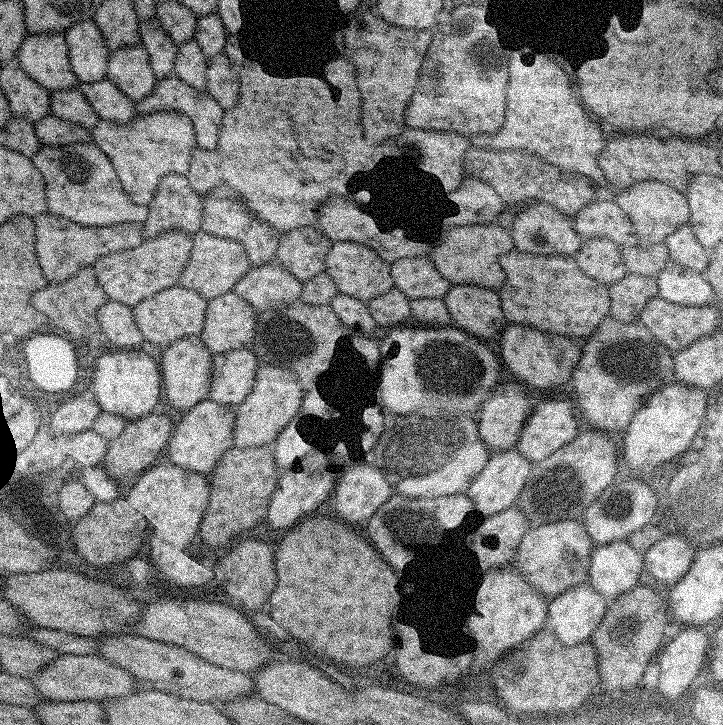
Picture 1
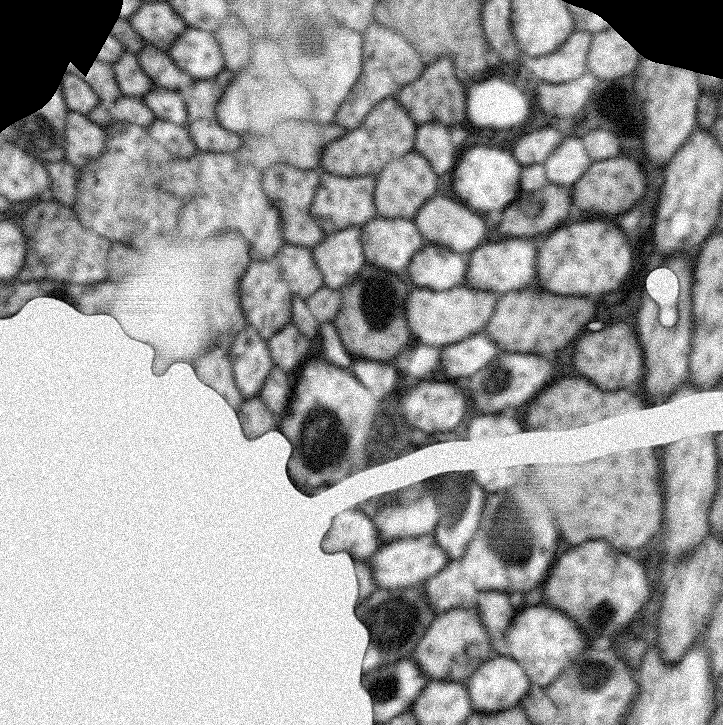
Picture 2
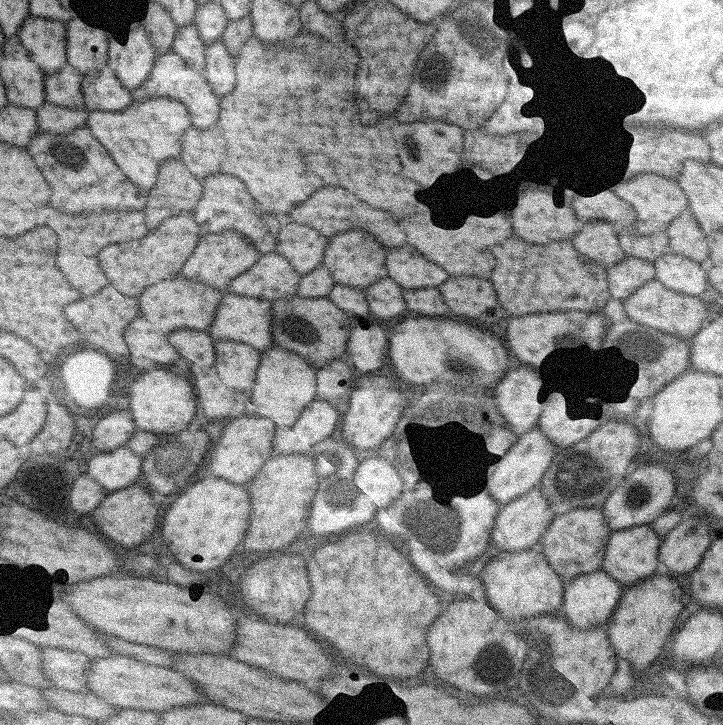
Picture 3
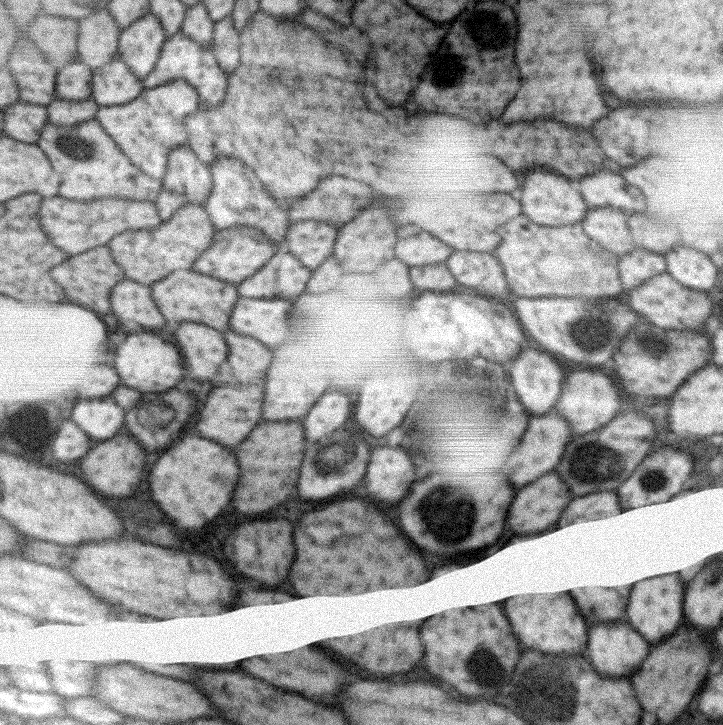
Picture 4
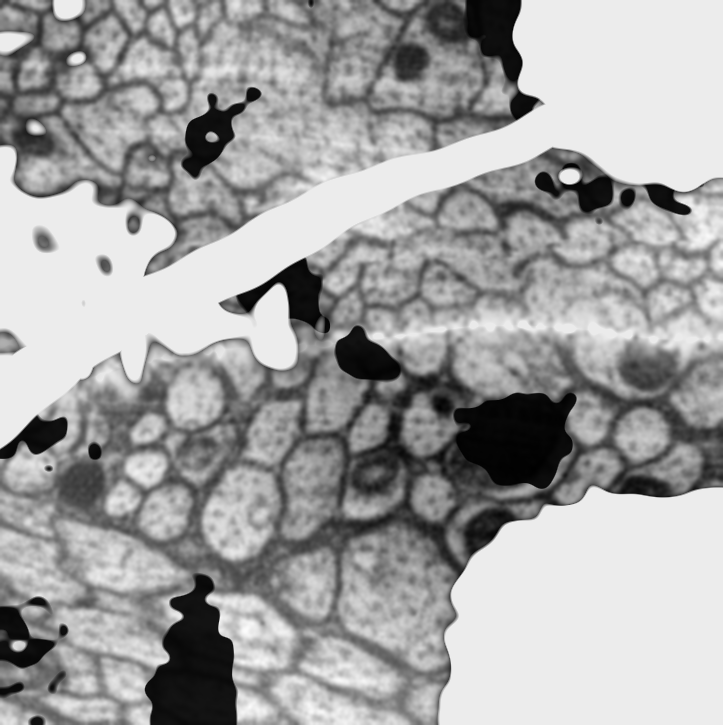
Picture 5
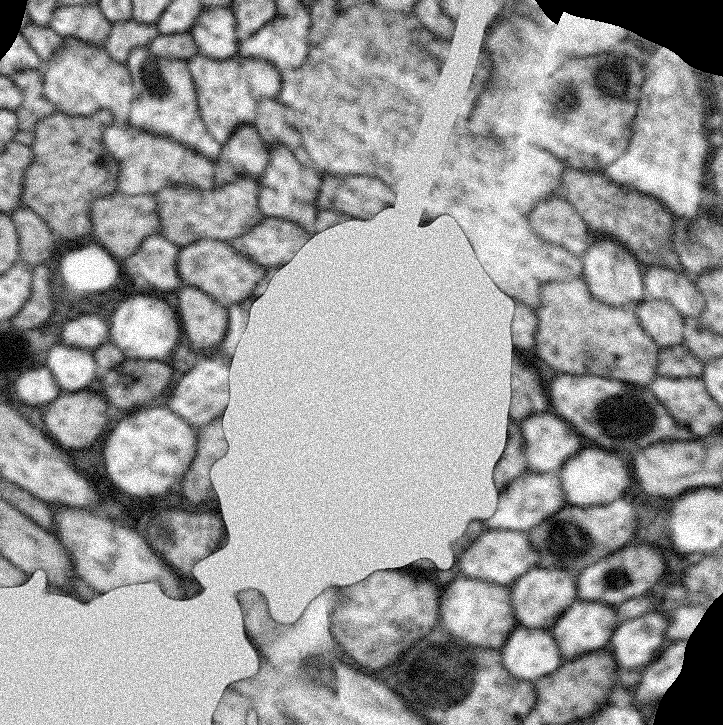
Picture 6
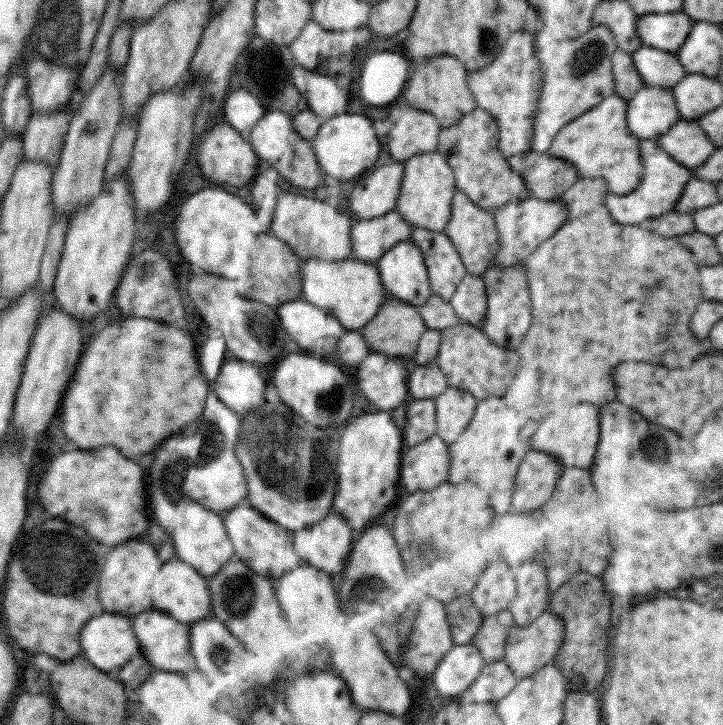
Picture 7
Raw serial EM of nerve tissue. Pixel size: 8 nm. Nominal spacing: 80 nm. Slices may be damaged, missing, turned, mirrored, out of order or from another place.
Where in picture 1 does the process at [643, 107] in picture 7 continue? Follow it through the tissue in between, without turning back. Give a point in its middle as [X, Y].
[108, 100]

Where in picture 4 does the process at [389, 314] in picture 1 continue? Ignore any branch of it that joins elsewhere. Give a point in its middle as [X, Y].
[393, 278]

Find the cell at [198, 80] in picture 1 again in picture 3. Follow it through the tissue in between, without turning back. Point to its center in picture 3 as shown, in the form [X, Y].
[189, 44]

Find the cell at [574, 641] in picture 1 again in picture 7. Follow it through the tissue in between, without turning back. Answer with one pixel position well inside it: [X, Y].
[108, 643]

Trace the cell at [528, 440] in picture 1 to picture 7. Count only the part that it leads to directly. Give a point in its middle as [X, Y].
[305, 598]

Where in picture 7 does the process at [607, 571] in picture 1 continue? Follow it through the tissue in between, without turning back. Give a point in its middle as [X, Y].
[164, 642]

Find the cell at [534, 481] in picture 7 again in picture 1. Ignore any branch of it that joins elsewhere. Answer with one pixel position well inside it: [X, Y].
[477, 202]

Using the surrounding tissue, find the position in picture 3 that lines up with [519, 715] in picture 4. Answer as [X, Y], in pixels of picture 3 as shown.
[528, 702]

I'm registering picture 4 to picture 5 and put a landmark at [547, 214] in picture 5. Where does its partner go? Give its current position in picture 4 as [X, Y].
[562, 169]

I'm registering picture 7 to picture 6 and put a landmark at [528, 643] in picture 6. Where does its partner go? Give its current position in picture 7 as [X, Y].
[112, 629]

